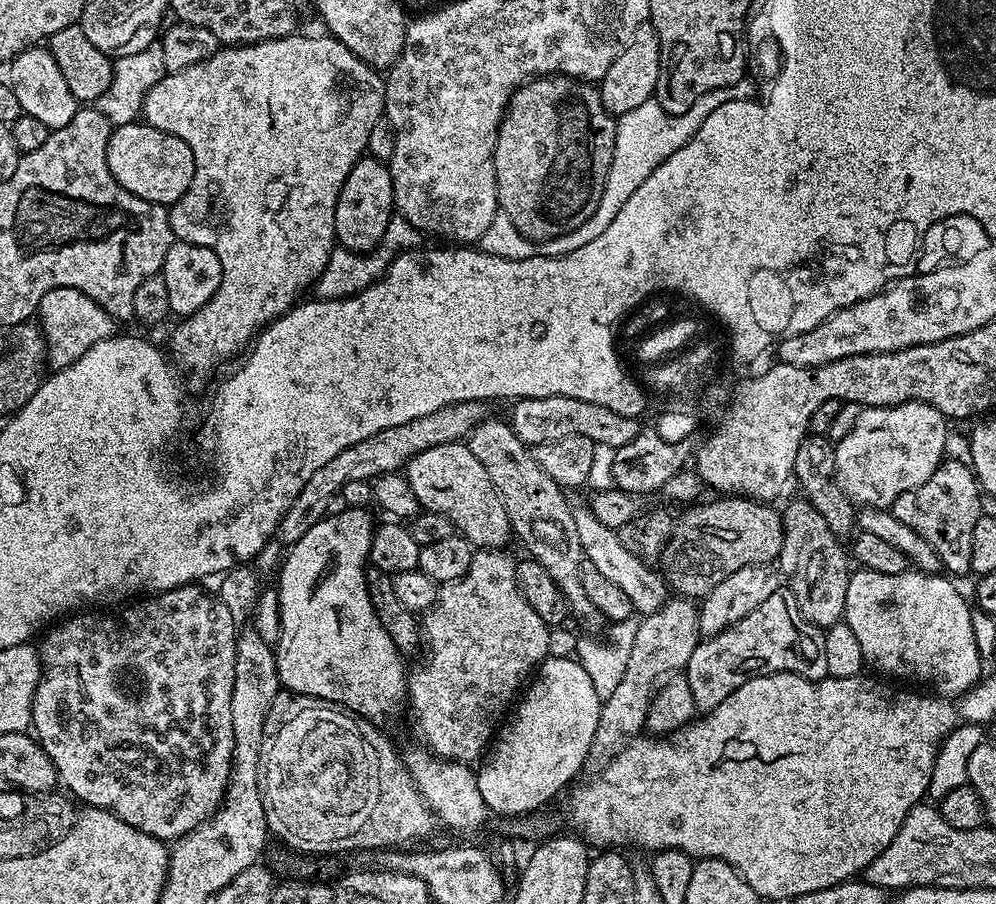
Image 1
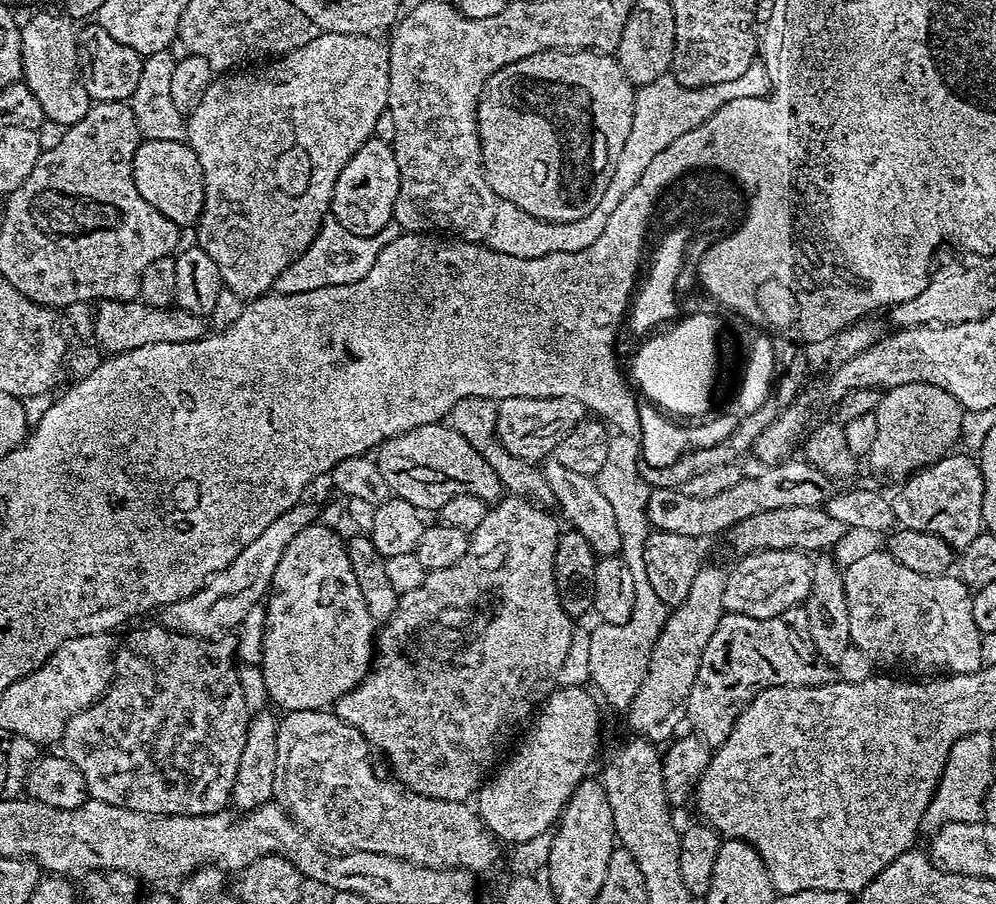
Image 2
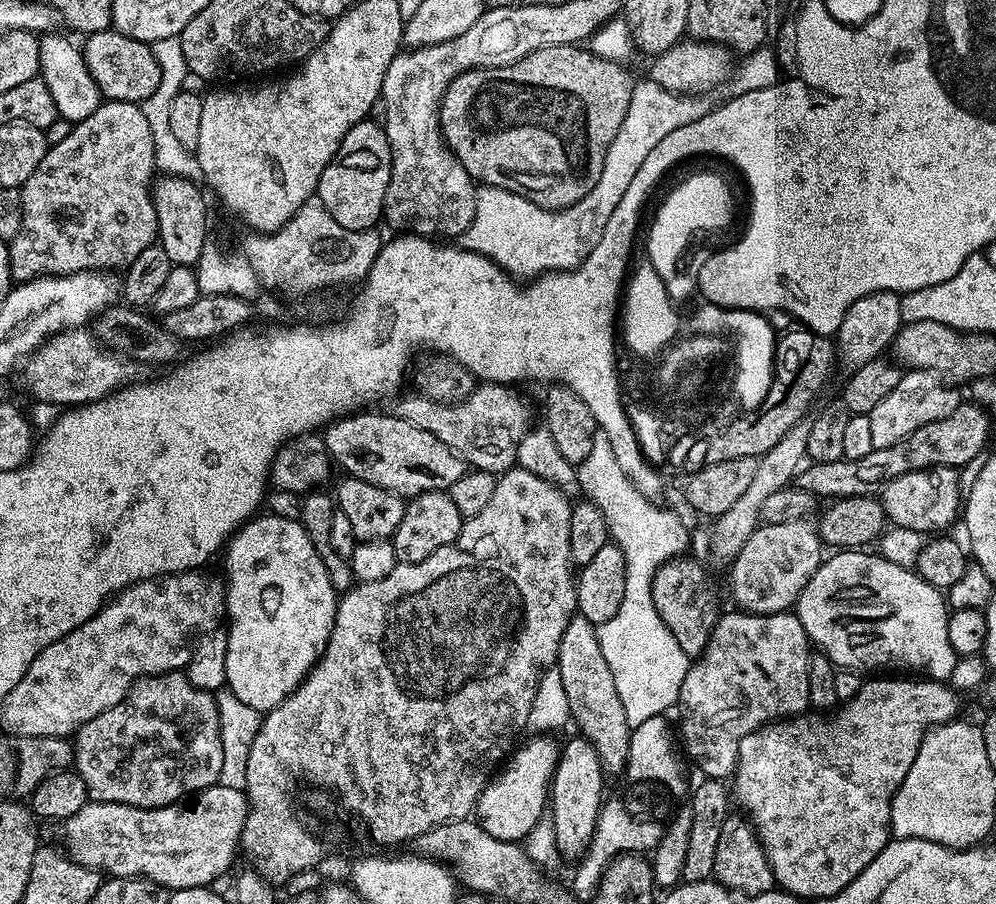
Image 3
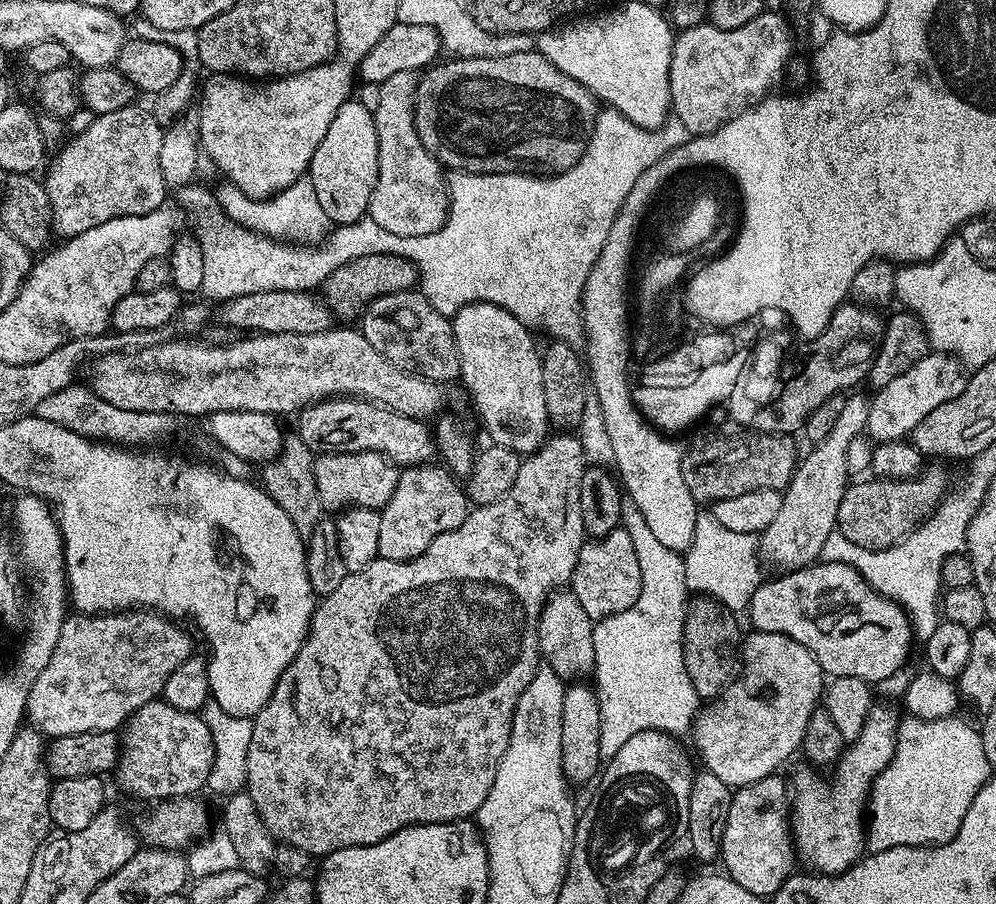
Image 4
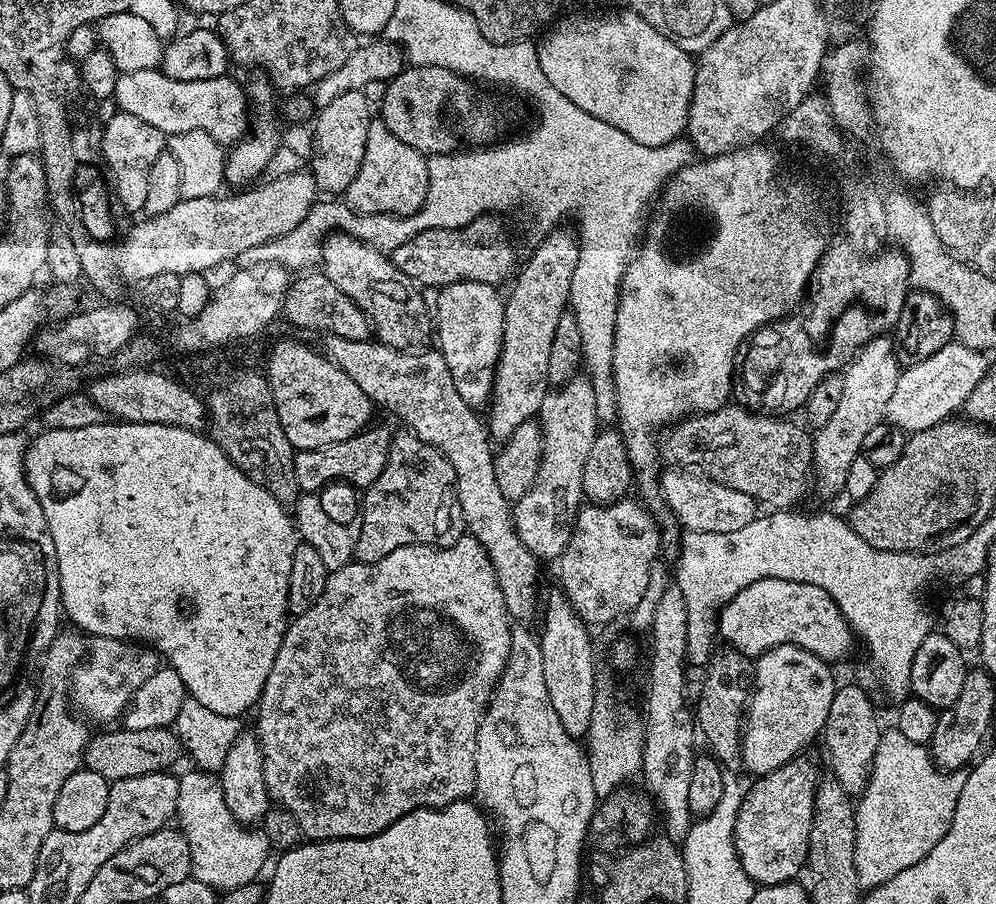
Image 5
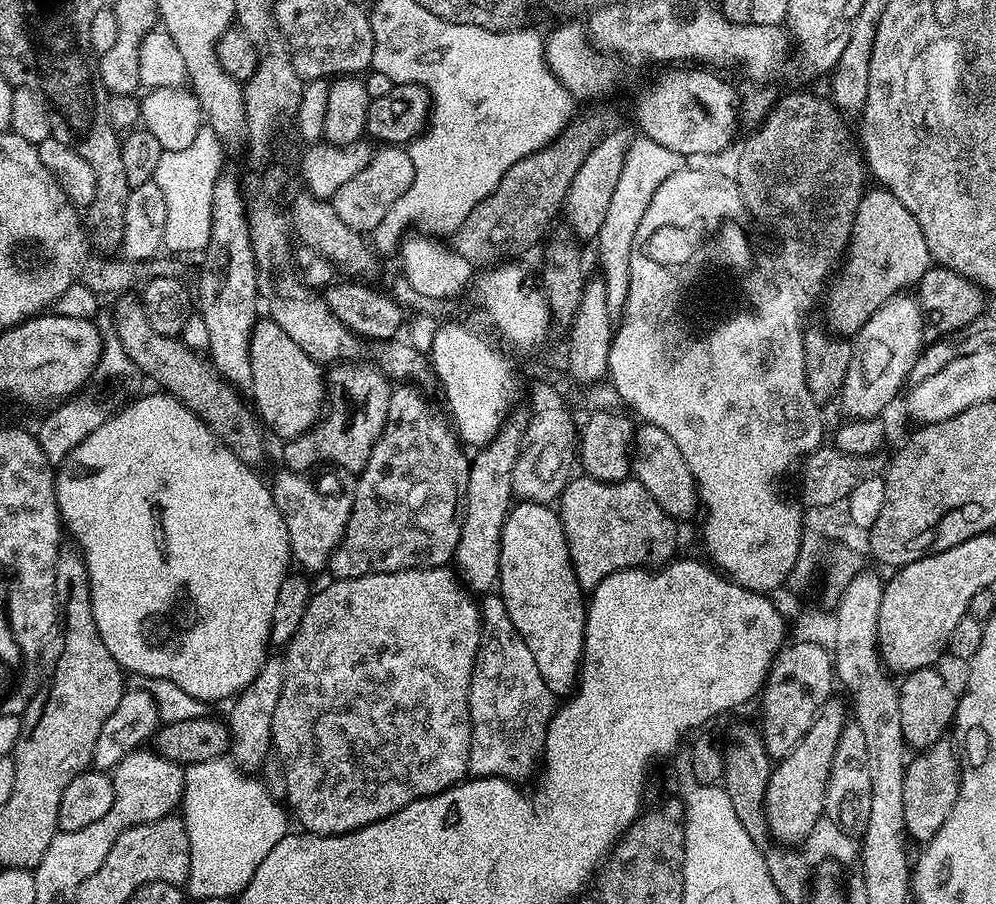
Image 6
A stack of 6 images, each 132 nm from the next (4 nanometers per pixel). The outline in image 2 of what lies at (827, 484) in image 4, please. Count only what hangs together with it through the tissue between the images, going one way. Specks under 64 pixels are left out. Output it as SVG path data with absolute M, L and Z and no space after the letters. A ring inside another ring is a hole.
M795 550L749 552L735 561L736 569L723 577L719 607L755 620L784 616L787 608L801 603L810 591L810 562L805 553Z

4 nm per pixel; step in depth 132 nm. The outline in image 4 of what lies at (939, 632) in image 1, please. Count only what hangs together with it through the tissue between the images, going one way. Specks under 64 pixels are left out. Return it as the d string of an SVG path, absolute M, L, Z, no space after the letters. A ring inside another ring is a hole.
M817 562L794 572L784 572L777 580L765 579L752 595L746 609L746 616L752 619L751 627L758 632L777 632L794 638L823 666L829 677L853 676L862 678L867 684L876 686L890 678L890 674L901 671L912 652L914 633L907 612L871 586L854 570L845 564Z

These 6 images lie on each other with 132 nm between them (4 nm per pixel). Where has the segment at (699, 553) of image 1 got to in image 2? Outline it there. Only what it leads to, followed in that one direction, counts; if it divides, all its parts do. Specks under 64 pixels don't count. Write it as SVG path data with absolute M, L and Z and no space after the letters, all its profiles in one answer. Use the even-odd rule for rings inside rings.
M786 506L782 510L766 510L762 514L742 518L727 530L726 538L729 546L737 552L735 555L740 558L747 556L749 552L766 550L795 550L811 554L818 548L832 550L845 529L842 522L830 518L823 507Z

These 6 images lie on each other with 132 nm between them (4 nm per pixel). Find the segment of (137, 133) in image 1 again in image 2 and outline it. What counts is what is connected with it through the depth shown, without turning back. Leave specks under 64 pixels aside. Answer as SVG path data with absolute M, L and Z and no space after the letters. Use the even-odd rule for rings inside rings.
M141 139L133 151L131 165L132 181L138 194L142 194L142 198L146 198L146 202L150 202L158 214L170 218L170 222L178 226L190 226L199 219L204 204L204 179L198 158L187 142Z

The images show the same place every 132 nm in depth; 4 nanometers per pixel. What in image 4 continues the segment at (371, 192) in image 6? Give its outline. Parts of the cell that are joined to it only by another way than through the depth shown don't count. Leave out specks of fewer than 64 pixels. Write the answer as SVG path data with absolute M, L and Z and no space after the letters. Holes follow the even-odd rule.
M395 79L380 83L378 110L375 112L378 130L378 182L370 194L367 215L382 230L402 238L418 238L418 234L434 234L448 217L448 185L446 172L422 146L412 118L413 97L396 88Z

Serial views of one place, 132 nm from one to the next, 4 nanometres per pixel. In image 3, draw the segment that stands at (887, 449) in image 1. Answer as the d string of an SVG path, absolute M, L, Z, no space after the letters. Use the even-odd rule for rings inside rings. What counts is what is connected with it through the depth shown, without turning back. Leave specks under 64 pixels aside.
M914 368L905 371L900 377L898 386L894 386L894 390L890 390L890 394L886 394L886 398L882 398L882 402L878 402L878 406L874 406L874 410L868 413L874 448L894 446L894 442L902 442L906 434L918 430L918 426L926 426L926 422L938 422L938 418L946 418L946 414L954 414L954 410L958 410L958 406L962 403L962 396L956 388L959 387L946 382L944 377L930 370Z

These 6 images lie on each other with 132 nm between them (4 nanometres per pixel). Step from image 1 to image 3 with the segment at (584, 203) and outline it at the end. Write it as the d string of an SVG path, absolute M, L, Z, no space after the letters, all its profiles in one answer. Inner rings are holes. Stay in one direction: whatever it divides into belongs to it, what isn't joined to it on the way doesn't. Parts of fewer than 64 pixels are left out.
M555 44L501 68L471 68L450 82L442 98L440 133L473 181L510 190L551 212L569 208L598 186L610 142L626 118L634 77L624 67L619 61L595 56L580 44Z

